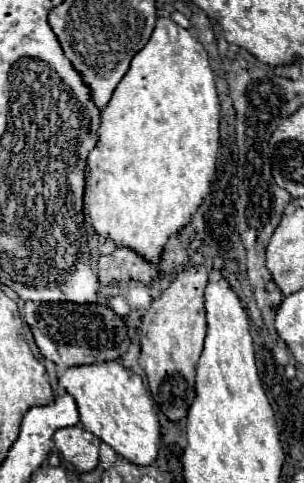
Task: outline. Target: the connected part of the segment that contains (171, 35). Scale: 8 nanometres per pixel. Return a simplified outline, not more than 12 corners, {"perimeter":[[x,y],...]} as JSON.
{"perimeter":[[170,17],[88,155],[84,211],[158,261],[210,193],[220,99]]}

